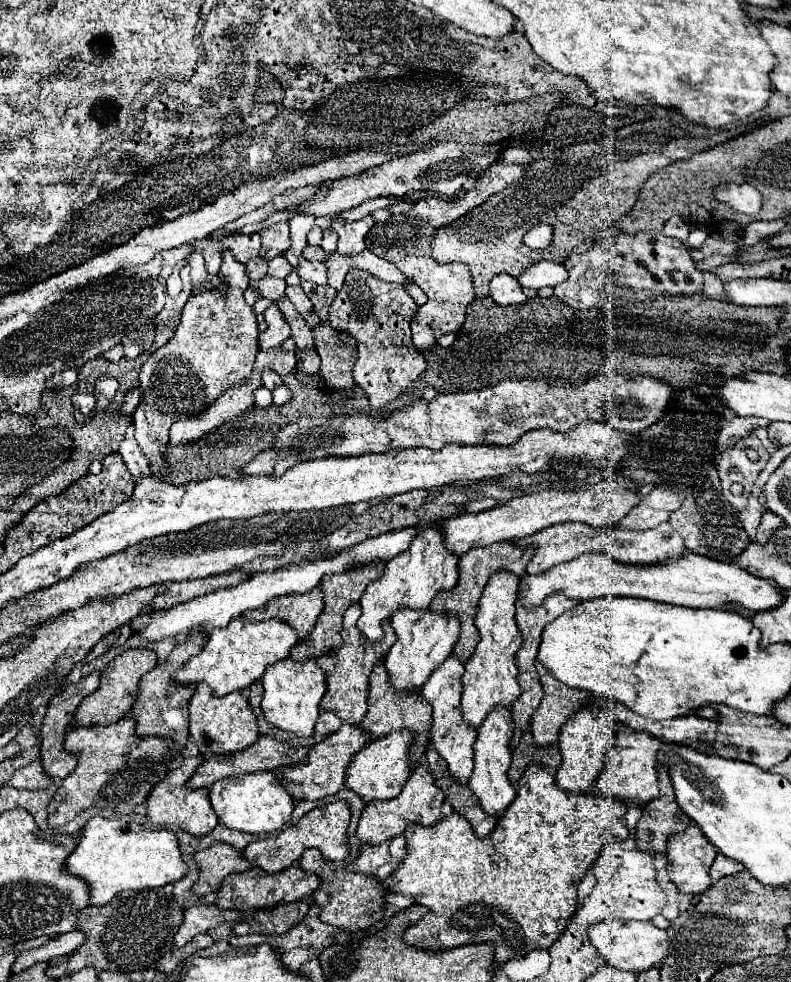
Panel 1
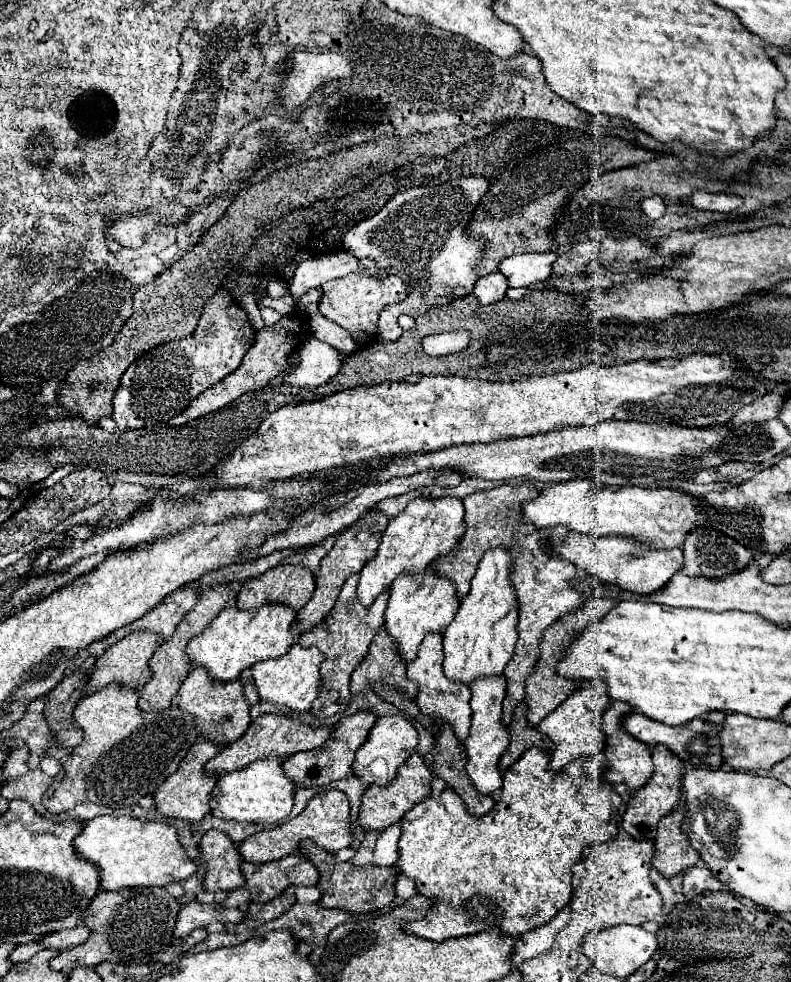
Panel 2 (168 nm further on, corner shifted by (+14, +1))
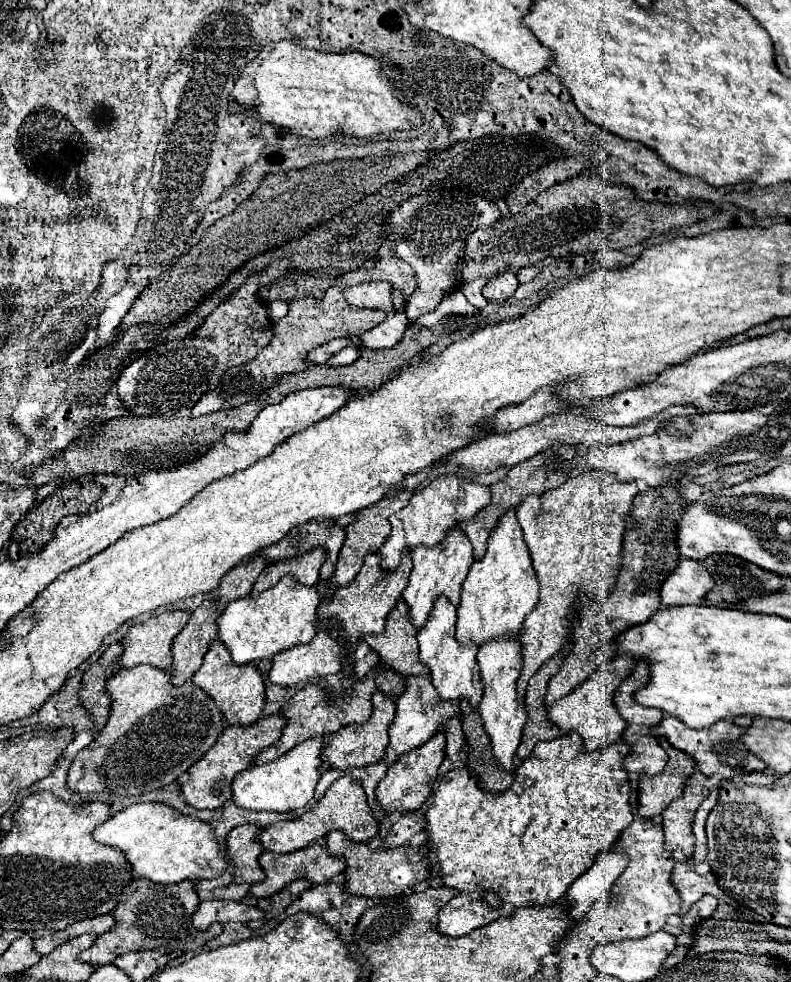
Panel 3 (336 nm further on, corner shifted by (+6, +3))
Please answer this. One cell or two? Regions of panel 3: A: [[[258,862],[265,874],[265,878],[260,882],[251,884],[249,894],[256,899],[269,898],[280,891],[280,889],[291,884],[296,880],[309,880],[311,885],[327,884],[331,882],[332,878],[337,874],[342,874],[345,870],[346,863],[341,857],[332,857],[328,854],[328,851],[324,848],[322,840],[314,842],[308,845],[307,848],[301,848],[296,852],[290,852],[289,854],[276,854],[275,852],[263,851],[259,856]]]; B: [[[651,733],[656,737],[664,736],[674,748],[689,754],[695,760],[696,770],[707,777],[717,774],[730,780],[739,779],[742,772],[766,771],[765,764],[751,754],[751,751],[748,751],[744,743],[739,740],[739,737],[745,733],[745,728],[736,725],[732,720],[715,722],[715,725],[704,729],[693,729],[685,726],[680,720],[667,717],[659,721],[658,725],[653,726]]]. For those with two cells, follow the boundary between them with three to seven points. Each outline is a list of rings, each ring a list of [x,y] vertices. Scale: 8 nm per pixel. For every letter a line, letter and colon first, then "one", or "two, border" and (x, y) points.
A: one
B: one

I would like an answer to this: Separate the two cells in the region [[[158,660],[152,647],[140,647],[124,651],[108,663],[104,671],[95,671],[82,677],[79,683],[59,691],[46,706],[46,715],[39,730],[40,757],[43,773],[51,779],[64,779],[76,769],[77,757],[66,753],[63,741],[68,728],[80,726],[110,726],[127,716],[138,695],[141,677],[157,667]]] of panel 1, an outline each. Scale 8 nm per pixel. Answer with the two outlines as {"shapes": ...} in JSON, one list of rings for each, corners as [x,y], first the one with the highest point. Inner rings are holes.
{"shapes":[[[[140,647],[124,651],[108,663],[101,671],[99,686],[80,703],[68,728],[80,726],[110,726],[127,716],[138,695],[141,677],[157,667],[158,660],[152,647]]],[[[95,671],[91,675],[82,677],[79,683],[68,686],[63,691],[59,691],[46,706],[46,715],[41,721],[39,730],[40,737],[40,757],[43,768],[43,773],[51,779],[64,779],[76,769],[77,757],[74,754],[66,753],[63,748],[63,741],[66,739],[68,726],[74,718],[80,703],[87,697],[88,694],[96,691],[99,686],[99,678],[101,672]]]]}

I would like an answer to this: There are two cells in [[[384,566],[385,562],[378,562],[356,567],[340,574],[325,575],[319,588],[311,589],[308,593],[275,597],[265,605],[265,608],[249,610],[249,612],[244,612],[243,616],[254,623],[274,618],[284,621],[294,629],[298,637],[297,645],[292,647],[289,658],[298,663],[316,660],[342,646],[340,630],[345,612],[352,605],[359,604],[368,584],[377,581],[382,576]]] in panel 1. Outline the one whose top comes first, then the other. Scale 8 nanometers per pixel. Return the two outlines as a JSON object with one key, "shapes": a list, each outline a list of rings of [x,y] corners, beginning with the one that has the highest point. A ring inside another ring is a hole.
{"shapes":[[[[385,562],[368,564],[362,567],[356,567],[340,574],[325,575],[322,578],[319,589],[323,594],[324,608],[312,632],[306,638],[306,641],[292,647],[289,658],[298,663],[306,663],[309,660],[316,660],[323,655],[330,654],[333,650],[342,646],[343,640],[340,636],[344,614],[352,605],[359,604],[362,595],[372,581],[377,581],[382,576]]],[[[315,588],[308,593],[275,597],[265,608],[249,610],[243,616],[254,623],[274,618],[284,621],[294,629],[298,642],[302,643],[312,632],[323,608],[322,591]]]]}

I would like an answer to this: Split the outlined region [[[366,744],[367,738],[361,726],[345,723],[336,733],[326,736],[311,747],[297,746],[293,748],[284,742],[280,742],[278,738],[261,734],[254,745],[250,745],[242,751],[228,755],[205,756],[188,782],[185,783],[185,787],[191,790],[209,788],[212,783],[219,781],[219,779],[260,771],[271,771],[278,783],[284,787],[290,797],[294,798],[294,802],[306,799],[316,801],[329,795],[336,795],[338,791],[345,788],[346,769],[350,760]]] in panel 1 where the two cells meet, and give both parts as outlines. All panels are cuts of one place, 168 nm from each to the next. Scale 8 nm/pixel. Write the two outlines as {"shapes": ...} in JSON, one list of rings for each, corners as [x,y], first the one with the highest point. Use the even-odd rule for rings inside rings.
{"shapes":[[[[343,724],[336,733],[326,736],[322,741],[308,747],[301,761],[297,761],[286,767],[273,770],[278,783],[284,787],[294,802],[316,801],[324,799],[329,795],[336,795],[338,791],[345,788],[346,769],[354,754],[361,751],[367,744],[365,731],[361,726]]],[[[261,734],[254,745],[250,745],[247,749],[237,751],[228,755],[205,756],[202,763],[197,767],[188,782],[185,783],[187,789],[196,790],[209,788],[212,783],[228,777],[237,775],[247,775],[260,771],[271,771],[276,768],[286,767],[294,762],[301,761],[305,753],[308,752],[308,747],[293,748],[286,743],[282,743],[278,738]]]]}

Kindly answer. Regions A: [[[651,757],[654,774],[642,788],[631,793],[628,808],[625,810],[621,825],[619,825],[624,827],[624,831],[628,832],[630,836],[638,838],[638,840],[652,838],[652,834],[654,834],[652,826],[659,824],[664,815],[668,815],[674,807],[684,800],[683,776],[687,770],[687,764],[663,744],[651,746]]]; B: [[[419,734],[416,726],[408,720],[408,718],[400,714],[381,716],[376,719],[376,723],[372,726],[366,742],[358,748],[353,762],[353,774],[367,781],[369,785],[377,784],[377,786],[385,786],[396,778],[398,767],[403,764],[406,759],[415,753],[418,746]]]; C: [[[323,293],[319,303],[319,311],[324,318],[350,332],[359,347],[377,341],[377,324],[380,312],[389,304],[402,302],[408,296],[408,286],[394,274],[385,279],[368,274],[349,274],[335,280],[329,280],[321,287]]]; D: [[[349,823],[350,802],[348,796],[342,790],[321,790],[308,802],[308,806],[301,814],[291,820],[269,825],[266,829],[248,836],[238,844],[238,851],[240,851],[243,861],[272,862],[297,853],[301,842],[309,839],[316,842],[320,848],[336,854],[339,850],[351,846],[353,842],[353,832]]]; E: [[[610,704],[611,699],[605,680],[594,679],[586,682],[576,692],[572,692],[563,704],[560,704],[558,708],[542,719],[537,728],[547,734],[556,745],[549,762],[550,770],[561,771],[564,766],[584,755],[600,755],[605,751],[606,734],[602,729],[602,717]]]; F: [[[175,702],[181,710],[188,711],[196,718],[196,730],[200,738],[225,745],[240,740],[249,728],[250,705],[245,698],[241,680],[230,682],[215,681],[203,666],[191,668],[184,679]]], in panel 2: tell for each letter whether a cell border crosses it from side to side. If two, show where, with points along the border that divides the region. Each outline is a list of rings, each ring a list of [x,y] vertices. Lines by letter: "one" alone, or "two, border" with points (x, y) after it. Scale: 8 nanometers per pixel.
A: one
B: one
C: one
D: one
E: one
F: one

